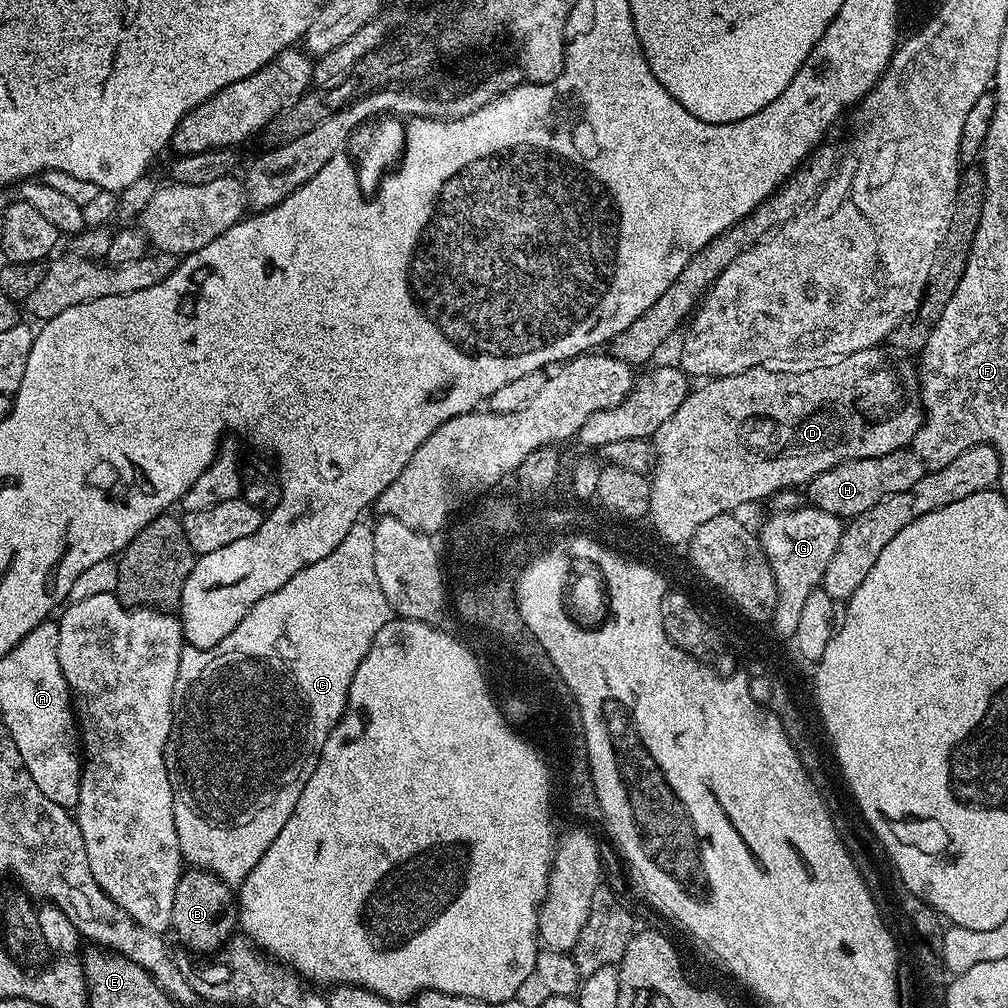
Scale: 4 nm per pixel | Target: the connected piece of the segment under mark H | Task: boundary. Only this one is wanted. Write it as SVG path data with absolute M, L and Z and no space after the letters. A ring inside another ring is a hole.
M911 450L882 454L878 458L858 458L850 462L842 462L815 476L806 486L806 496L808 492L809 498L812 499L809 500L811 507L826 510L826 514L834 514L841 518L855 518L870 510L870 506L878 506L882 498L890 498L890 494L902 494L902 490L910 490L910 486L914 486L914 482L918 482L918 478L922 478L925 471L924 463Z

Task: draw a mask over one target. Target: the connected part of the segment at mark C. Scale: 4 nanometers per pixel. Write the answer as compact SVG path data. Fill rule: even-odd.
M371 523L355 524L350 534L342 538L334 554L326 554L322 562L314 562L314 566L306 566L306 570L294 574L294 578L290 578L286 586L274 590L274 594L266 594L266 598L255 604L246 614L246 618L242 618L242 622L238 622L238 626L234 626L234 630L230 630L230 634L222 638L222 642L209 648L186 646L180 655L178 678L172 699L172 729L164 747L164 761L172 783L174 822L178 830L180 854L191 867L205 868L230 886L243 884L250 870L258 866L264 849L270 846L270 842L274 842L274 838L278 838L278 834L282 834L282 826L286 826L290 814L294 814L294 806L298 806L298 798L306 782L310 782L310 774L314 774L318 766L322 746L326 746L326 738L330 738L334 726L344 717L344 707L348 705L348 691L354 682L358 666L366 658L378 630L382 630L382 626L386 626L393 615L392 607L386 602L386 594L382 594L378 575L374 570L372 530Z

